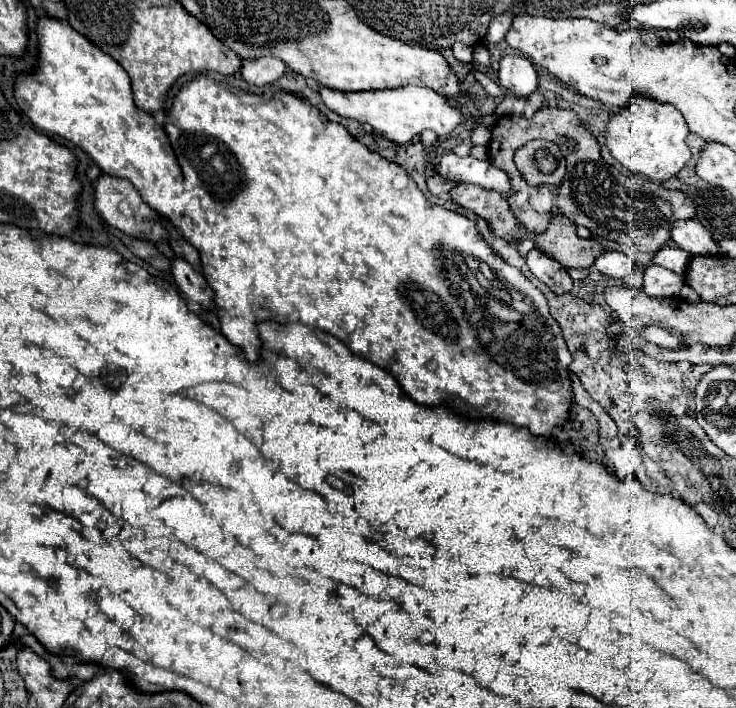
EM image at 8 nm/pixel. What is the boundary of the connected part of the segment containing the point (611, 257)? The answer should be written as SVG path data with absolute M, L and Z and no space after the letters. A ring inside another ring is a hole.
M606 251L594 261L594 269L612 279L622 279L632 271L632 261L620 251Z

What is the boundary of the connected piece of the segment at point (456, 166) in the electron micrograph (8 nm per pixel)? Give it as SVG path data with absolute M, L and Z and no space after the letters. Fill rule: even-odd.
M444 153L438 163L438 173L444 179L474 183L482 189L500 193L504 199L512 197L512 185L506 171L494 167L490 161L476 161L472 157L458 157L454 153Z

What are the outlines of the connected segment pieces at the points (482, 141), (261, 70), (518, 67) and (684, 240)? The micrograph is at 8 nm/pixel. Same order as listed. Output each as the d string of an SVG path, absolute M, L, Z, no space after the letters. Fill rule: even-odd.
M474 127L474 131L472 131L472 143L474 145L488 145L490 143L490 129L486 129L486 127Z
M260 57L242 61L242 77L252 87L264 87L276 83L286 73L286 63L278 57Z
M516 53L502 57L498 79L500 79L500 85L512 91L516 97L526 99L538 89L536 67L530 63L530 59Z
M698 219L672 223L672 241L692 255L718 255L718 243Z

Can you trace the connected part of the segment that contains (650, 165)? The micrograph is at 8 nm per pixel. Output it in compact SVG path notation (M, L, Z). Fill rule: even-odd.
M636 93L628 107L610 115L606 127L606 145L612 157L632 173L640 173L652 181L666 181L674 177L692 157L690 147L686 145L688 133L690 131L682 113L678 113L670 103L660 103Z

